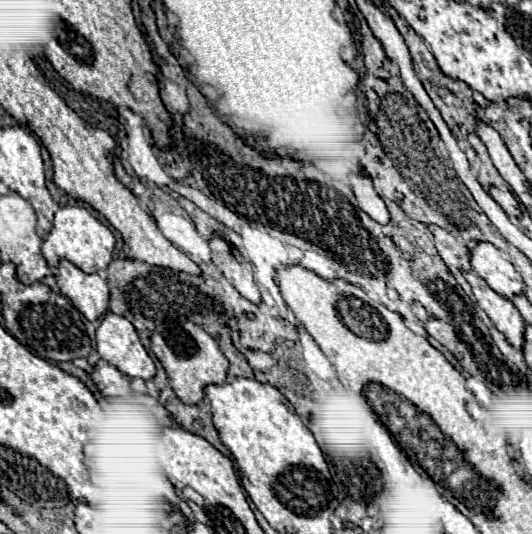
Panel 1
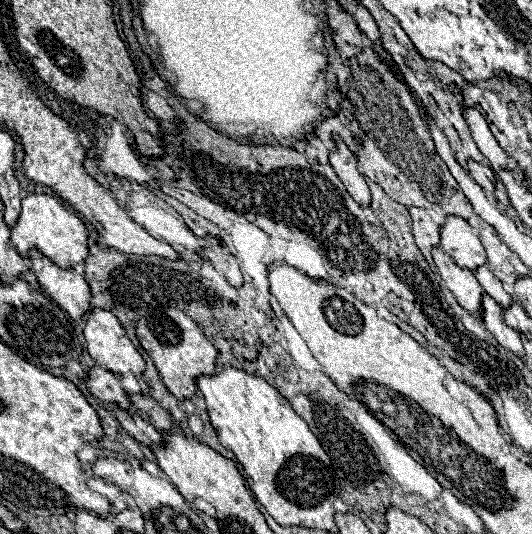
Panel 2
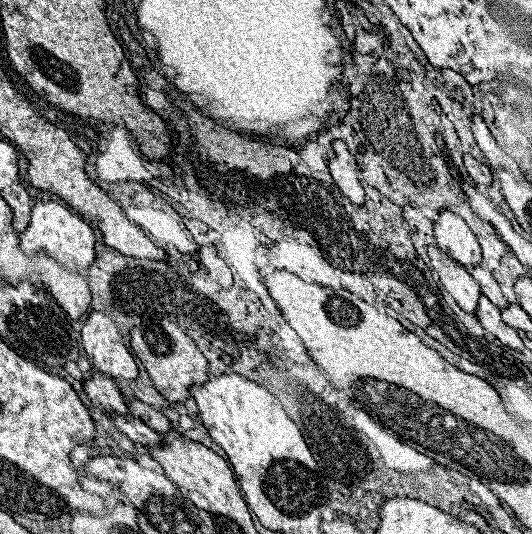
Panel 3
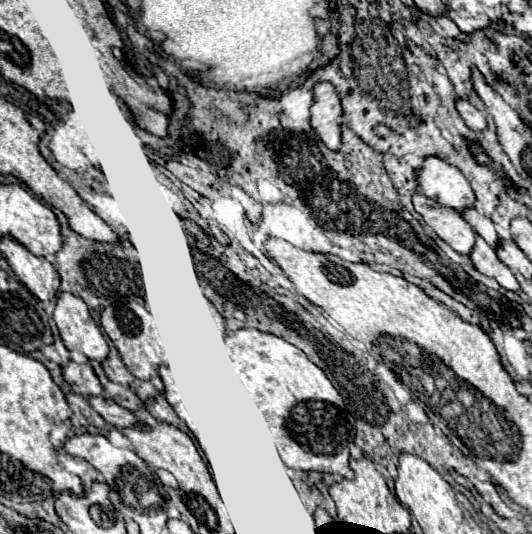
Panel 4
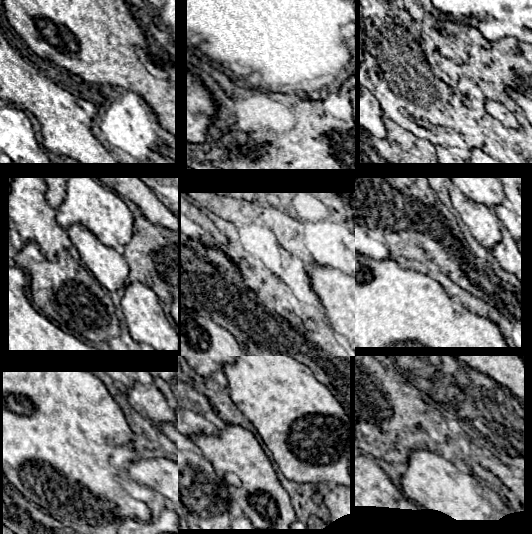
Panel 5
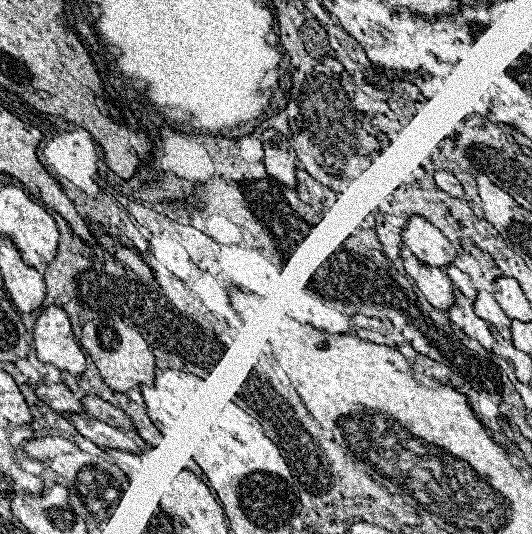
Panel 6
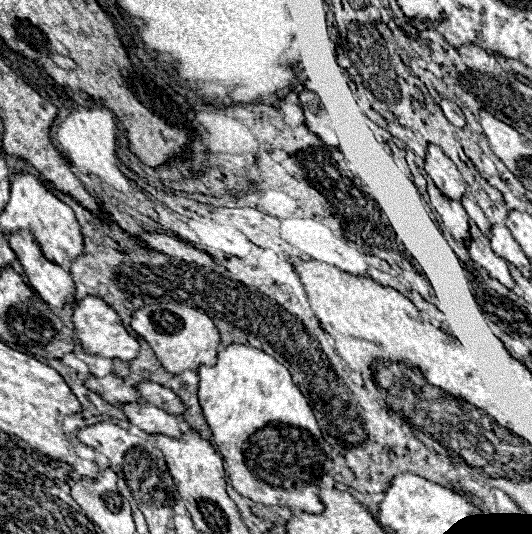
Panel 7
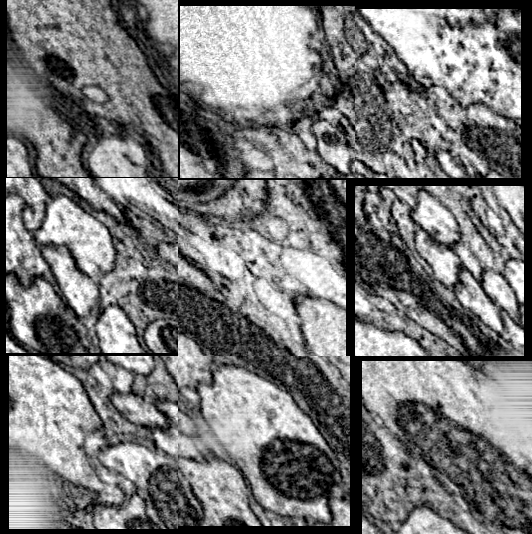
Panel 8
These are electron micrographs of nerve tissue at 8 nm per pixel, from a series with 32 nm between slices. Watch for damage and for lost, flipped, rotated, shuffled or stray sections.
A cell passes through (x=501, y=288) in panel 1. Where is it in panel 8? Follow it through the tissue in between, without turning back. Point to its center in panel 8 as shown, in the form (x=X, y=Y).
(x=431, y=214)

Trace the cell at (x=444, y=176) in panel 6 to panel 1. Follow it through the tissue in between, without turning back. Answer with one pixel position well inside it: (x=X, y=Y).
(x=503, y=197)

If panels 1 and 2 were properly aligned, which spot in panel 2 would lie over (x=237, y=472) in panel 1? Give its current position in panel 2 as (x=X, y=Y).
(x=242, y=475)

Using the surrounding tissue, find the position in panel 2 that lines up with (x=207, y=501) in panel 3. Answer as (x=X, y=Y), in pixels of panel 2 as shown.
(x=217, y=509)

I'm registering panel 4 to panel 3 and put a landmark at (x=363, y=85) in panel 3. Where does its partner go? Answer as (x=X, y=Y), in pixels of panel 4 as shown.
(x=354, y=32)

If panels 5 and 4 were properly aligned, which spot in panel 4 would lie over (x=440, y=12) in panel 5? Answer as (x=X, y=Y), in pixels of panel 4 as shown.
(x=417, y=5)

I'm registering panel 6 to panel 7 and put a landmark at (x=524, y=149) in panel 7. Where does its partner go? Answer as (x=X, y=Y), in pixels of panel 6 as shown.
(x=519, y=217)

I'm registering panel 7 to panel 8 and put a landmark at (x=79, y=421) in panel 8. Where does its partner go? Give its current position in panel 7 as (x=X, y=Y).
(x=56, y=404)

